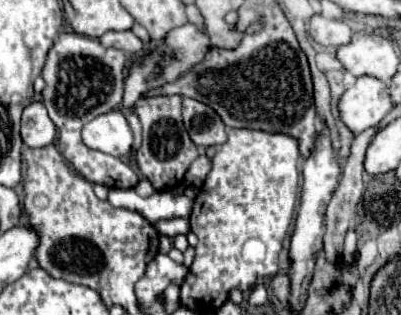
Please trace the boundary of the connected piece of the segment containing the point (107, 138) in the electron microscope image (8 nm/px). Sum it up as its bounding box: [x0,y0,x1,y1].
[83,110,133,156]

